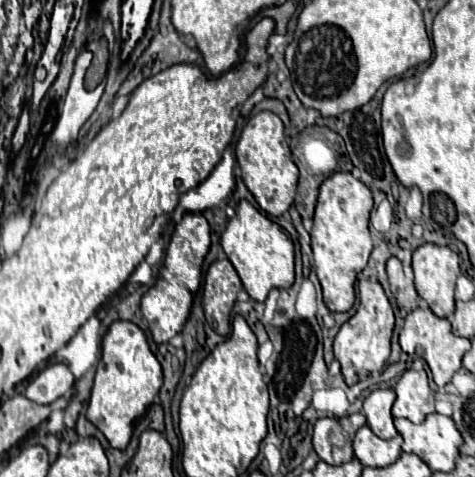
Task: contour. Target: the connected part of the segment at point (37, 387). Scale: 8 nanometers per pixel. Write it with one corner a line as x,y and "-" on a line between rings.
53,363
49,367
45,367
43,371
39,371
29,381
23,395
35,403
49,405
55,399
71,393
73,385
75,385
75,377
73,377
71,369
65,363

